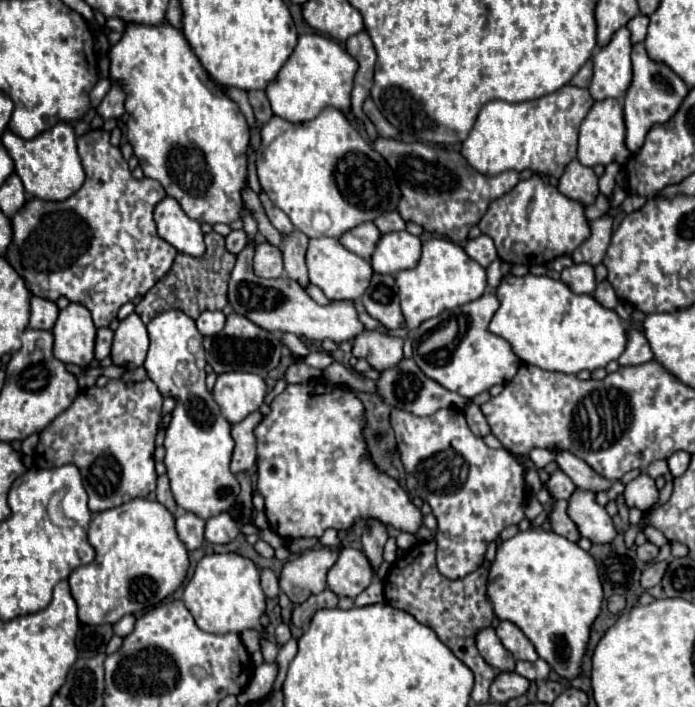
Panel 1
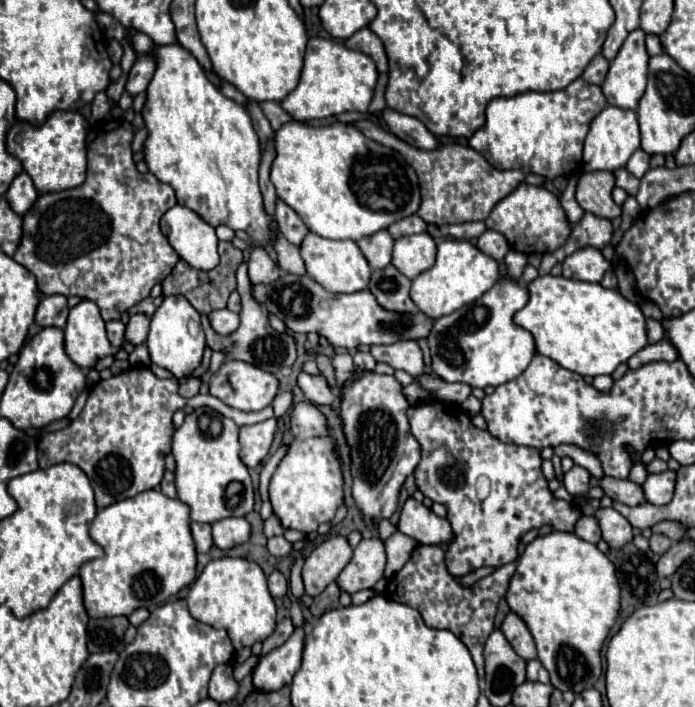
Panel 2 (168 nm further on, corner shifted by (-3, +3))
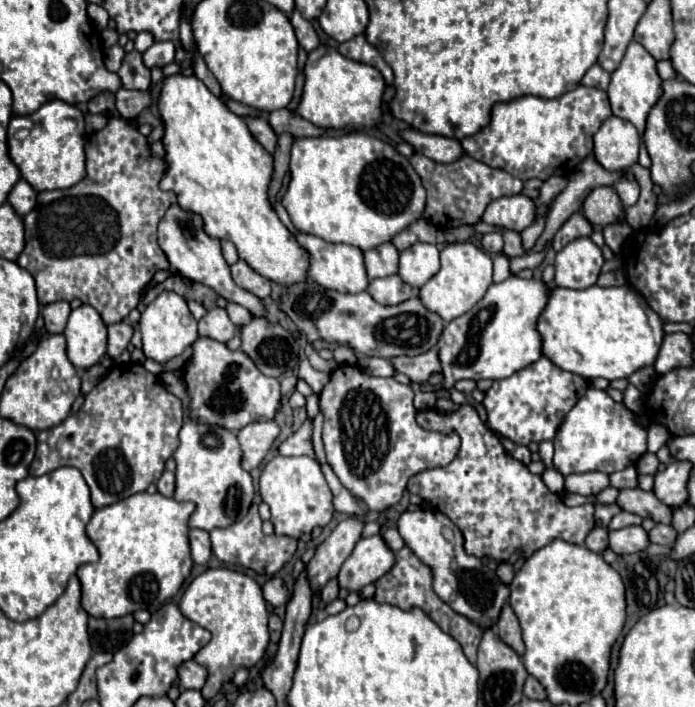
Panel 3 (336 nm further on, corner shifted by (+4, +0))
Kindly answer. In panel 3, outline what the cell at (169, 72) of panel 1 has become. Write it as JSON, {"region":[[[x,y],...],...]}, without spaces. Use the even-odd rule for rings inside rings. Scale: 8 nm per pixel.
{"region":[[[172,74],[166,76],[158,96],[158,112],[164,122],[162,144],[166,150],[166,170],[160,180],[162,190],[170,190],[178,198],[178,206],[186,212],[202,216],[204,230],[212,238],[232,240],[242,260],[246,260],[264,278],[288,286],[306,278],[308,252],[298,246],[294,236],[280,222],[268,202],[268,182],[272,176],[272,156],[252,138],[244,118],[236,116],[222,100],[218,100],[194,76]]]}

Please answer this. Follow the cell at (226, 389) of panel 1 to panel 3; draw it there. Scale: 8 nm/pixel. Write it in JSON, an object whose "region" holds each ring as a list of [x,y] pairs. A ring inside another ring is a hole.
{"region":[[[210,338],[194,342],[194,354],[184,366],[184,380],[192,398],[192,418],[198,422],[240,430],[250,422],[274,418],[280,406],[280,382],[276,378],[260,374],[242,350],[232,352]]]}

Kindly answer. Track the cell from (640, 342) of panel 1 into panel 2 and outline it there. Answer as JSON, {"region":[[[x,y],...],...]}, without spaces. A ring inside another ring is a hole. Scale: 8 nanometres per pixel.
{"region":[[[661,339],[655,345],[647,345],[645,349],[641,349],[637,355],[633,355],[629,359],[629,367],[631,369],[639,369],[651,361],[675,361],[679,357],[679,353],[675,351],[673,343],[669,339]]]}

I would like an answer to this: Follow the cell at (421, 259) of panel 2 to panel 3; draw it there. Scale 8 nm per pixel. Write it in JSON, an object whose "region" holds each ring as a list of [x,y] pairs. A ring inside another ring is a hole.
{"region":[[[416,242],[414,246],[400,252],[398,276],[408,282],[412,288],[420,288],[436,270],[440,270],[438,246]]]}

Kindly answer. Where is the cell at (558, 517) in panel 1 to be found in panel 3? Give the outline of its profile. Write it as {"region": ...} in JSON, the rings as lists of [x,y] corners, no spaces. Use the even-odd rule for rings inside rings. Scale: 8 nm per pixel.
{"region":[[[592,528],[590,534],[584,540],[584,546],[588,546],[592,552],[600,554],[608,546],[608,532],[606,532],[606,528]]]}

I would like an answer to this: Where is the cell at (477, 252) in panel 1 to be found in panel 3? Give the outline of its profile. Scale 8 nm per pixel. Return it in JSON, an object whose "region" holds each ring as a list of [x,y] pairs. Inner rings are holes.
{"region":[[[490,232],[490,234],[484,234],[482,238],[482,248],[488,252],[488,254],[500,254],[502,252],[502,234],[500,232]]]}

